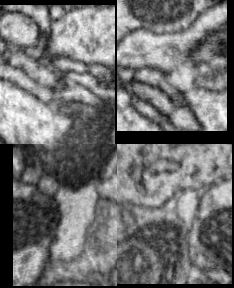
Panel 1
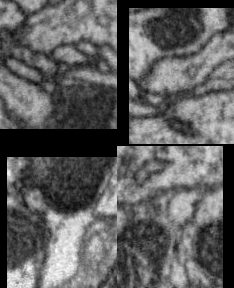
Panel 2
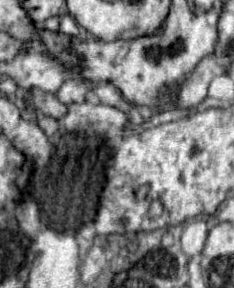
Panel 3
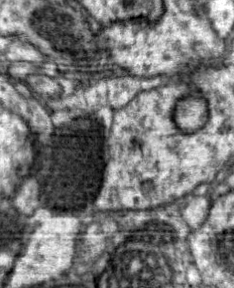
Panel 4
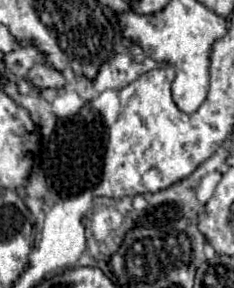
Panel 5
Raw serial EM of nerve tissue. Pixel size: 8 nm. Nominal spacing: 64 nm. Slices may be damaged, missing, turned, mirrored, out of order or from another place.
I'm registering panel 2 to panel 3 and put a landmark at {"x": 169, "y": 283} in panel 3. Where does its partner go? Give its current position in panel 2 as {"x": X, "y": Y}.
{"x": 155, "y": 255}

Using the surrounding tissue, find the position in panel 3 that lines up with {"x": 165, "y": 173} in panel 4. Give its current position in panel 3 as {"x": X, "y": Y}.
{"x": 171, "y": 195}

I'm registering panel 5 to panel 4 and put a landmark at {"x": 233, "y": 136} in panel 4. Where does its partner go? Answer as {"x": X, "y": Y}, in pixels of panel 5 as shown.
{"x": 233, "y": 113}

